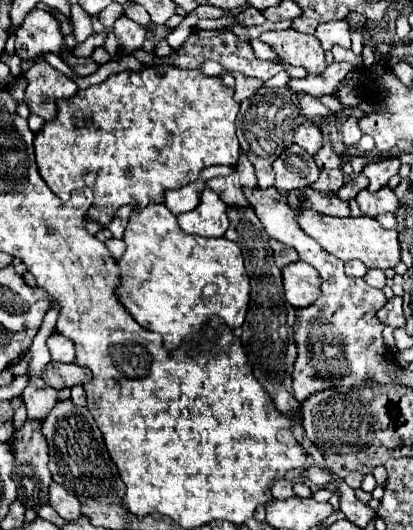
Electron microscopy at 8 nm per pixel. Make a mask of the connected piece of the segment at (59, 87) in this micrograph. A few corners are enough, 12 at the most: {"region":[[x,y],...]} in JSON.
{"region":[[39,55],[21,75],[31,113],[55,117],[77,83]]}

